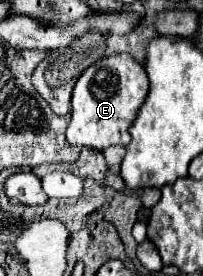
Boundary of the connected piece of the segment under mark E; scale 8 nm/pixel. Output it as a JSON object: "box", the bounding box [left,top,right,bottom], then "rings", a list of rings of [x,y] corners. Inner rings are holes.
{"box":[67,55,149,151],"rings":[[[111,55],[93,63],[85,75],[77,79],[73,89],[73,111],[67,127],[67,141],[71,145],[87,145],[105,151],[111,145],[127,145],[131,141],[129,127],[135,121],[143,101],[149,93],[149,77],[141,63],[131,55]]]}

